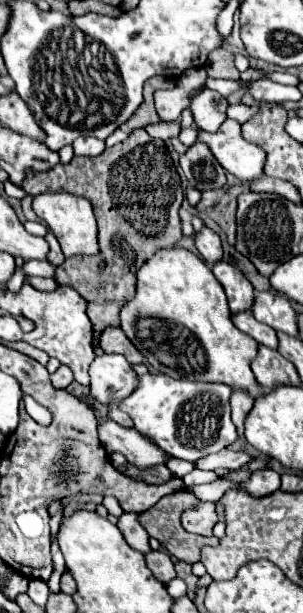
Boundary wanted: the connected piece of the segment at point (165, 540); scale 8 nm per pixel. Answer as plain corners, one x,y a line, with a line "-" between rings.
176,490
168,496
164,496
160,502
156,502
152,508
148,508
146,512
142,512
140,516
140,524
146,528
146,532
156,538
160,544
166,546
166,550
170,552
170,556
174,556
176,560
184,560
188,564
194,564
200,560
200,550
204,546
216,546
218,544
218,538
210,536
210,538
204,538
204,536
196,536
196,534
190,534
186,532
182,526
180,526
180,516
184,510
188,508
196,508
200,500
190,492
190,490

